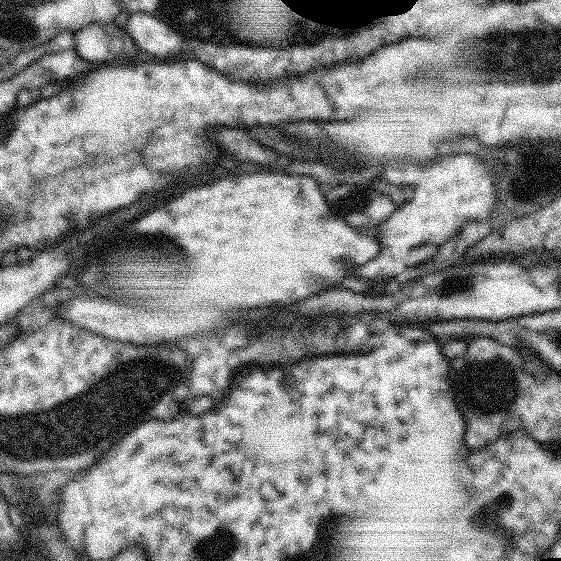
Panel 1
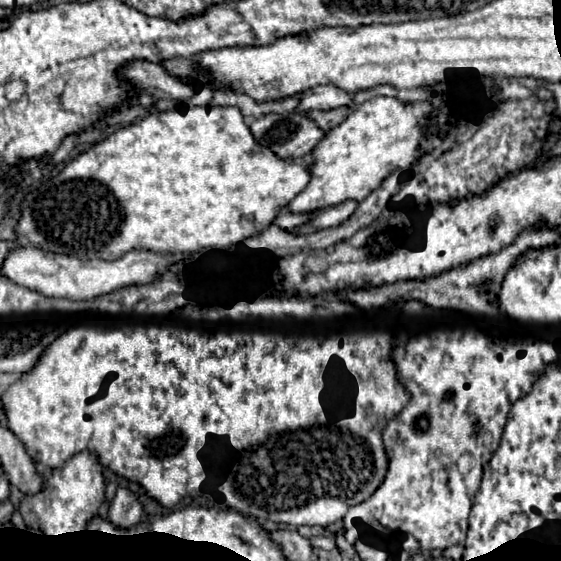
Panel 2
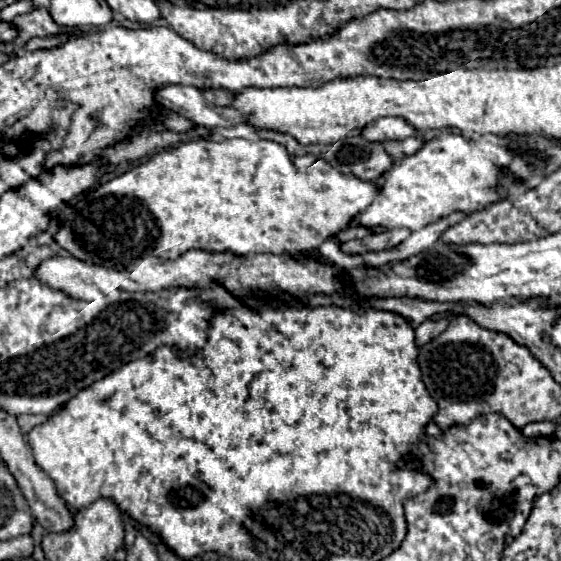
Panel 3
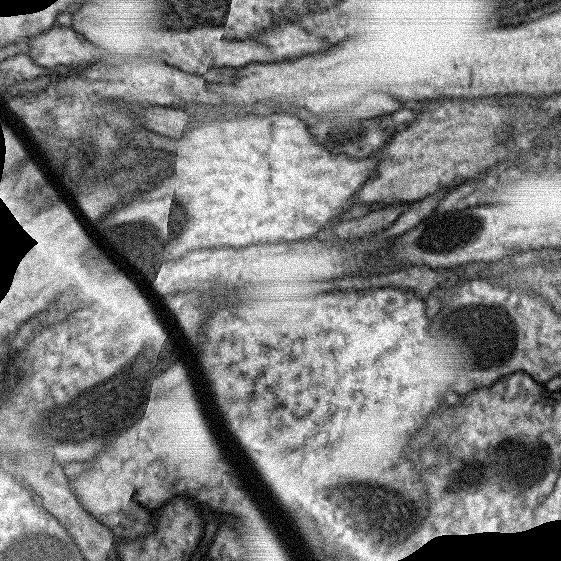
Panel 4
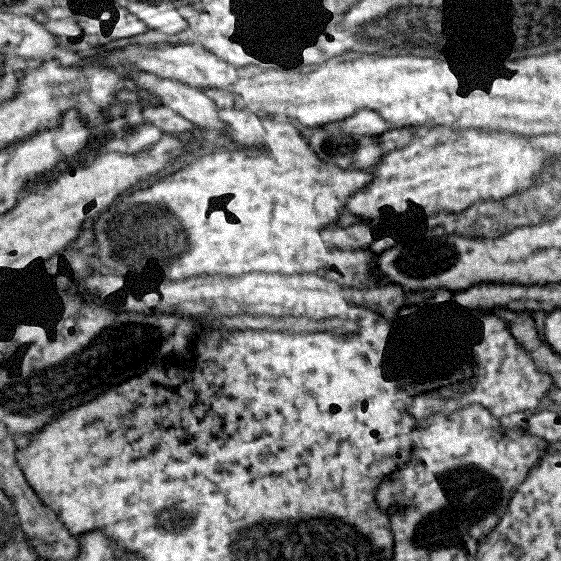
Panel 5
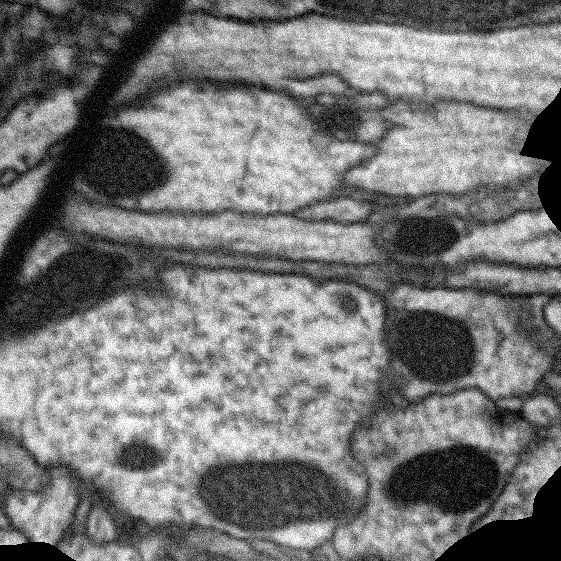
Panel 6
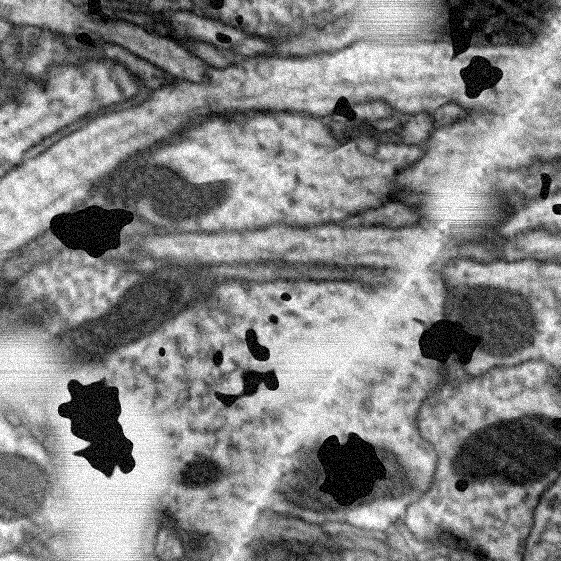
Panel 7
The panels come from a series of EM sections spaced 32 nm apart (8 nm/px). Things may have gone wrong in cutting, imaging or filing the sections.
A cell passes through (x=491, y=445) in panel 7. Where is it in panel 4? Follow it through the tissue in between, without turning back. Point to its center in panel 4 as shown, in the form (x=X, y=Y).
(x=509, y=438)

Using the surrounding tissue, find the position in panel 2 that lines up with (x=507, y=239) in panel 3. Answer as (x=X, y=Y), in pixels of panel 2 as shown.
(x=450, y=196)

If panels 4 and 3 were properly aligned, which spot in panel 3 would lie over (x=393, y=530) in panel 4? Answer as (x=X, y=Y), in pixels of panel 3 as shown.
(x=371, y=546)

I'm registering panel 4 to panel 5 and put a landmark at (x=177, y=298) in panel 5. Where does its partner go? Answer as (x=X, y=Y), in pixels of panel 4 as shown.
(x=181, y=278)

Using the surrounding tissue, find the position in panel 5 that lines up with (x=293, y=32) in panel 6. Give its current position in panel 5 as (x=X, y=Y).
(x=331, y=74)

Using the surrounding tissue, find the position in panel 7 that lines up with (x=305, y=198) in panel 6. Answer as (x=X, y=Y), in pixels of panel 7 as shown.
(x=355, y=205)

